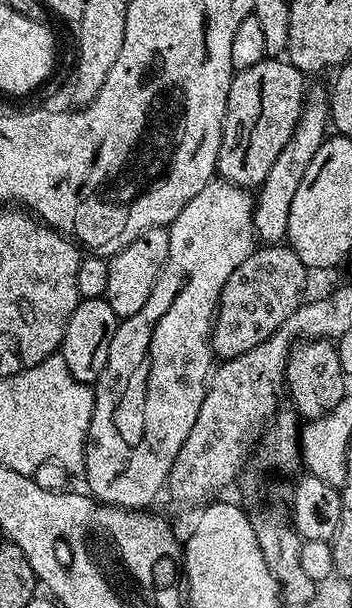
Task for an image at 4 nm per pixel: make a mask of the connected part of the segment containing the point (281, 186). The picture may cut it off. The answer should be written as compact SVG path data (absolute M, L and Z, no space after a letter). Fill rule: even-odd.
M311 84L306 91L306 101L302 104L300 119L292 131L292 139L284 143L284 151L280 151L276 163L272 163L272 171L268 171L268 175L256 189L254 232L259 242L278 241L286 237L288 211L292 211L292 199L300 188L300 179L304 179L304 171L308 171L312 155L320 151L330 128L330 98L327 90Z

